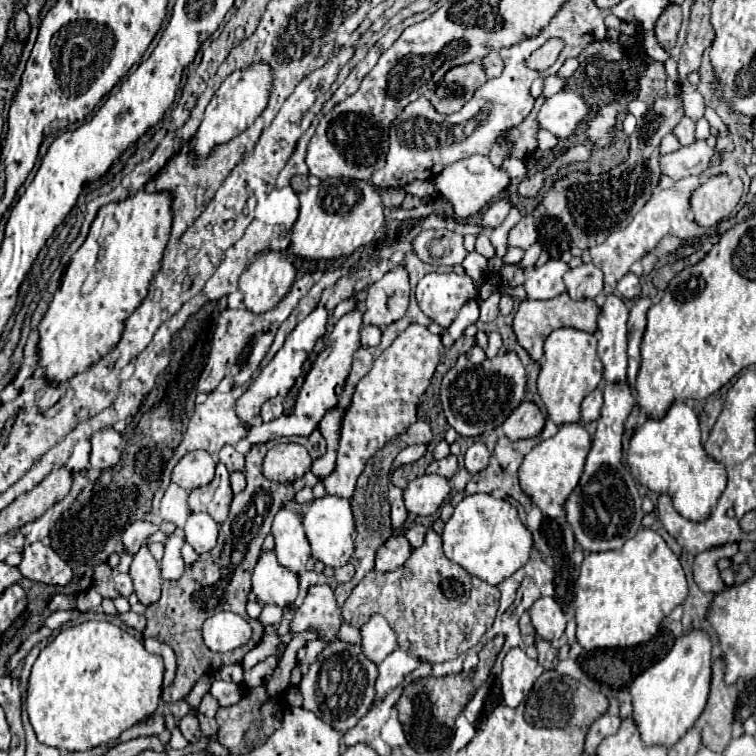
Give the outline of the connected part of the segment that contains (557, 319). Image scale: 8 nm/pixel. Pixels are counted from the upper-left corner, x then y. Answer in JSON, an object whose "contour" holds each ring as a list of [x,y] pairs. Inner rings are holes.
{"contour":[[[561,293],[555,299],[549,301],[533,301],[533,299],[525,299],[519,303],[519,309],[515,311],[515,319],[513,319],[513,333],[517,337],[517,343],[529,353],[529,357],[533,361],[541,361],[543,357],[543,343],[549,337],[551,331],[561,329],[561,327],[573,327],[579,331],[589,331],[593,333],[597,329],[597,313],[599,307],[595,305],[593,299],[585,299],[585,301],[573,301],[567,293]]]}

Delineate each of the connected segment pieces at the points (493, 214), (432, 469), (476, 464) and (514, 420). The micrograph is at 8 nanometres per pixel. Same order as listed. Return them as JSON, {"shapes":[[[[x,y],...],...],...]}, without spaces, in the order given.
{"shapes":[[[[501,197],[501,199],[493,201],[493,203],[489,205],[489,209],[485,211],[485,215],[483,215],[483,223],[481,223],[481,225],[483,225],[485,229],[493,229],[493,227],[501,225],[503,219],[507,217],[509,209],[511,209],[511,201],[509,201],[507,197]]],[[[449,455],[441,461],[433,461],[429,467],[427,467],[427,473],[437,473],[437,475],[443,475],[447,479],[451,479],[457,471],[457,457],[455,455]]],[[[477,441],[465,453],[465,467],[471,473],[479,473],[481,469],[485,469],[485,465],[489,465],[489,457],[491,455],[487,451],[487,445],[483,441]]],[[[521,401],[517,409],[511,411],[511,415],[505,419],[505,435],[511,441],[537,437],[541,435],[545,425],[545,417],[541,409],[533,401]]]]}

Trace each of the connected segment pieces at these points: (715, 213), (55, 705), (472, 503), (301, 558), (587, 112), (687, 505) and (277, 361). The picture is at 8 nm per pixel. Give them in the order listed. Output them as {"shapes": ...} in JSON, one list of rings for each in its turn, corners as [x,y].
{"shapes":[[[[715,175],[705,181],[691,195],[691,211],[695,215],[695,223],[701,227],[713,229],[725,217],[733,213],[739,199],[743,195],[743,181],[731,179],[727,175]]],[[[83,621],[79,625],[73,625],[73,627],[67,627],[67,629],[59,631],[59,635],[41,649],[41,653],[39,653],[39,657],[37,657],[33,669],[31,669],[25,707],[27,707],[29,721],[31,721],[33,729],[35,729],[35,735],[39,739],[39,743],[49,745],[49,747],[57,747],[61,751],[89,751],[93,747],[107,745],[107,743],[115,741],[125,729],[133,727],[135,723],[139,723],[145,717],[151,717],[155,713],[157,705],[159,705],[161,685],[163,685],[163,659],[159,655],[153,655],[153,653],[145,651],[145,647],[143,647],[143,643],[139,639],[135,639],[133,635],[129,635],[127,631],[123,631],[121,627],[117,627],[117,625],[109,623],[109,621]]],[[[487,493],[465,495],[463,501],[455,507],[451,519],[445,523],[441,539],[447,559],[489,585],[499,585],[517,569],[521,569],[529,561],[533,549],[531,533],[521,523],[517,509],[509,501],[495,499]]],[[[283,507],[273,521],[273,537],[279,563],[295,573],[305,571],[307,559],[311,557],[311,547],[299,513]]],[[[561,91],[543,103],[537,121],[541,129],[551,131],[559,139],[567,139],[569,135],[573,135],[579,123],[583,123],[591,115],[591,107],[579,93]]],[[[683,401],[673,403],[663,421],[647,419],[631,437],[627,463],[631,475],[647,489],[669,495],[679,515],[701,523],[711,517],[721,493],[727,487],[727,469],[713,459],[701,445],[701,429],[697,415]]],[[[319,305],[319,307],[313,309],[303,321],[299,321],[297,327],[295,327],[295,329],[289,333],[289,337],[285,339],[283,347],[281,347],[281,349],[275,353],[275,357],[261,369],[261,373],[255,377],[255,381],[251,383],[251,387],[239,397],[239,401],[237,401],[237,405],[235,405],[235,413],[237,413],[239,421],[241,421],[247,429],[251,429],[251,421],[253,421],[253,417],[259,415],[261,405],[263,405],[265,401],[277,397],[279,393],[285,393],[285,395],[289,393],[289,389],[293,387],[295,379],[297,379],[299,373],[301,373],[301,365],[305,363],[305,359],[307,359],[309,353],[313,351],[315,341],[325,335],[327,317],[329,317],[329,315],[327,315],[325,307]]]]}

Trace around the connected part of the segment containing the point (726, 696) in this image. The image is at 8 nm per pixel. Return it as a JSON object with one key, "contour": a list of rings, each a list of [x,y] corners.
{"contour":[[[719,655],[713,659],[713,679],[711,679],[711,693],[707,699],[707,707],[695,723],[701,729],[703,745],[713,751],[723,751],[725,745],[729,745],[731,723],[737,705],[737,685],[727,685],[723,675],[725,675],[725,661]]]}

